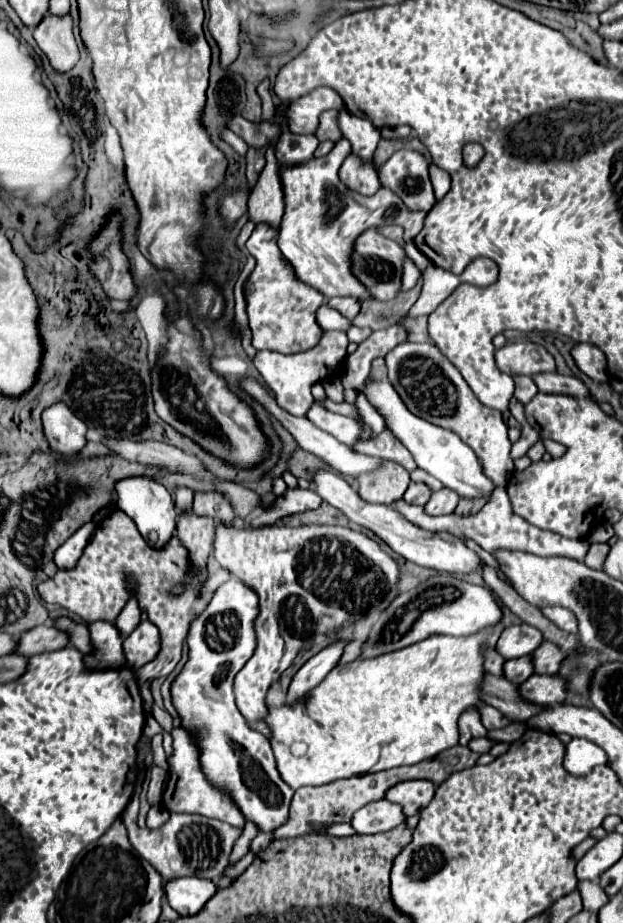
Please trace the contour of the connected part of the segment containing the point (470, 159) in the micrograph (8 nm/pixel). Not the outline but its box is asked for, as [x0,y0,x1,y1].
[462,143,485,167]

